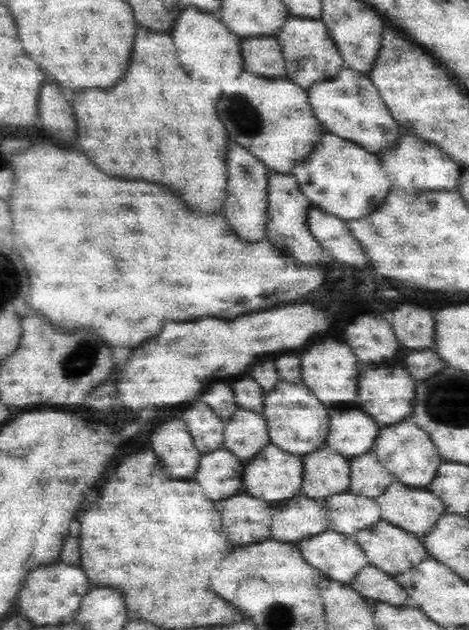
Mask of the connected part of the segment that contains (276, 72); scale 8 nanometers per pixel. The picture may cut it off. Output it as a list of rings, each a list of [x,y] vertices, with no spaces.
[[[276,35],[245,37],[243,53],[246,57],[246,70],[272,77],[287,75],[288,59],[283,43]]]

